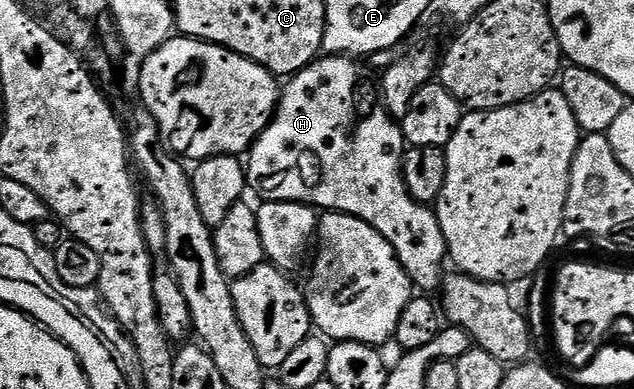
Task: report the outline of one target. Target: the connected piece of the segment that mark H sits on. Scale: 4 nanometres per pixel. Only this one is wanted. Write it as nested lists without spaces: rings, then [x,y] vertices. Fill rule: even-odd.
[[[332,54],[322,55],[320,58],[307,65],[301,72],[297,72],[294,76],[288,77],[289,84],[280,89],[279,99],[277,101],[277,111],[268,126],[261,131],[261,136],[253,147],[247,153],[247,184],[250,189],[253,188],[266,201],[281,201],[283,203],[303,203],[312,206],[317,210],[332,210],[335,212],[345,212],[349,216],[359,218],[363,222],[370,224],[379,234],[383,234],[383,238],[387,238],[387,242],[391,242],[391,246],[395,250],[395,254],[399,258],[399,262],[403,266],[403,270],[407,270],[407,274],[413,280],[414,285],[421,290],[429,290],[425,288],[433,288],[442,283],[443,271],[441,272],[441,263],[446,263],[447,253],[445,250],[445,239],[441,233],[441,227],[437,221],[437,213],[430,205],[418,204],[413,196],[407,190],[405,179],[401,177],[401,161],[405,159],[407,145],[405,136],[401,133],[401,125],[394,117],[385,111],[384,107],[379,103],[379,88],[371,77],[365,73],[364,63],[358,62],[352,56],[334,56]]]

